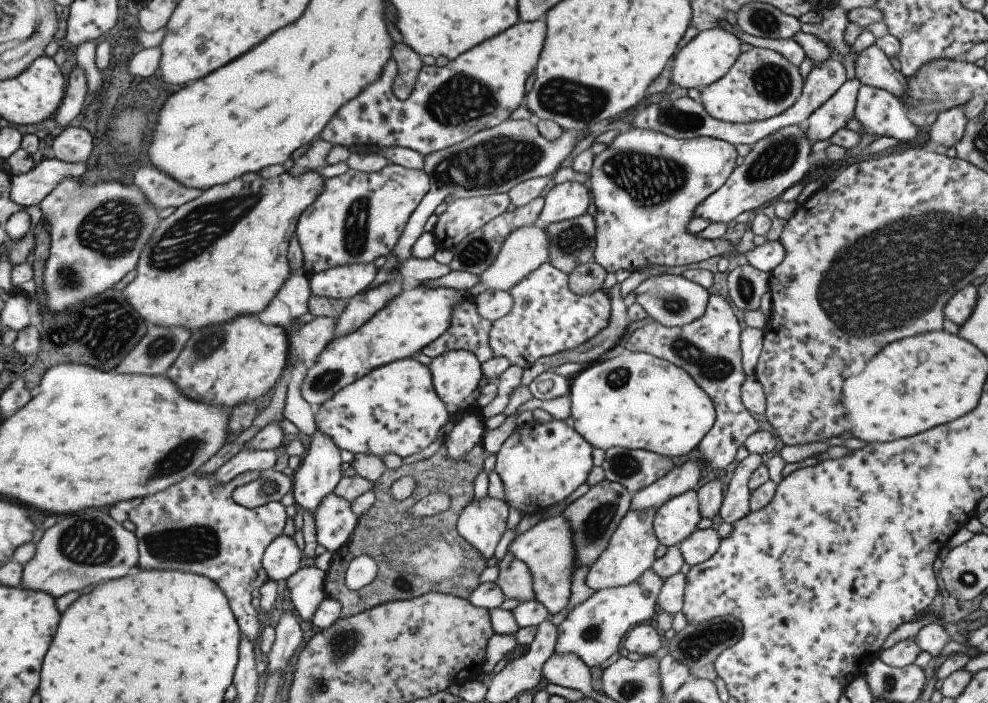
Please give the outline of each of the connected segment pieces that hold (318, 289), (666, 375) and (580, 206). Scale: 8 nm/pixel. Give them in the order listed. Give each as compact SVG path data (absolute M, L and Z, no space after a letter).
M373 262L341 265L308 276L313 296L348 300L368 288L375 278Z
M624 352L621 355L603 362L595 361L590 365L584 366L569 381L570 384L567 395L569 397L570 416L573 420L573 428L575 432L578 432L579 436L582 436L583 440L586 440L593 448L601 448L601 450L604 451L611 447L626 448L629 450L646 450L672 458L674 461L679 461L696 448L699 441L707 434L707 431L714 423L715 413L713 403L709 400L705 392L703 392L703 389L699 388L698 384L695 384L691 376L681 367L675 366L665 359L657 358L649 353Z
M565 181L553 185L545 194L543 202L538 223L546 226L585 214L592 200L580 182Z

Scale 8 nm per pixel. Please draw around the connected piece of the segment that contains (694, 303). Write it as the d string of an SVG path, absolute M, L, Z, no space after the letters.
M653 275L643 280L635 289L635 303L639 303L648 316L666 327L678 327L700 318L705 310L708 293L683 275Z

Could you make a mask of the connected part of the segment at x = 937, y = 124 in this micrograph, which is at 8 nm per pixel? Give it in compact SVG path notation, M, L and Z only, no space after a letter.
M958 106L936 114L935 121L925 131L931 142L950 148L961 140L967 121L965 114L963 114L963 107Z

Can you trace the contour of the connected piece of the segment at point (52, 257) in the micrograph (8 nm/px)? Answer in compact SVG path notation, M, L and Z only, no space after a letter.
M63 178L38 204L48 224L49 250L43 267L45 308L61 314L73 304L91 298L135 268L137 256L157 226L157 212L133 185L100 178L95 184Z

